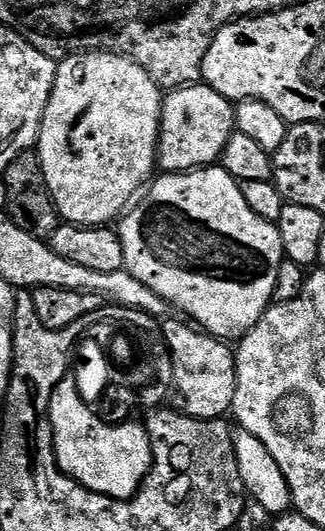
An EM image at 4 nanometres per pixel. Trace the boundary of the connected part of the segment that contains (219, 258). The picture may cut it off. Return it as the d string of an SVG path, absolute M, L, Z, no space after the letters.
M222 167L192 169L189 173L163 173L162 175L156 176L154 180L146 186L142 196L140 196L117 221L119 242L123 248L123 263L127 272L134 275L136 279L143 283L149 291L153 291L159 296L161 300L166 301L172 310L180 309L184 314L179 313L182 314L184 318L194 322L204 334L220 339L228 339L227 337L235 337L234 339L242 338L243 334L247 333L259 322L261 315L272 304L275 276L279 270L279 265L285 260L278 224L261 219L261 215L249 211L249 203L245 203L239 186L240 182L234 181Z

